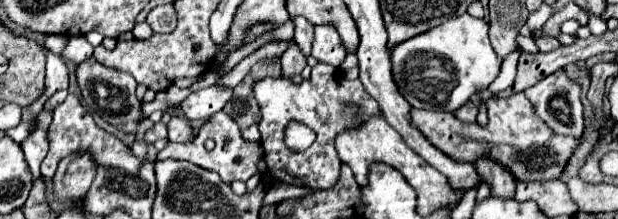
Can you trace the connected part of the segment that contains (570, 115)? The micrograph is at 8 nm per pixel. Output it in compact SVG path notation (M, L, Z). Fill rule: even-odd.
M563 68L527 88L525 96L535 104L537 114L553 128L553 132L577 138L583 134L581 88L575 80L565 76Z

